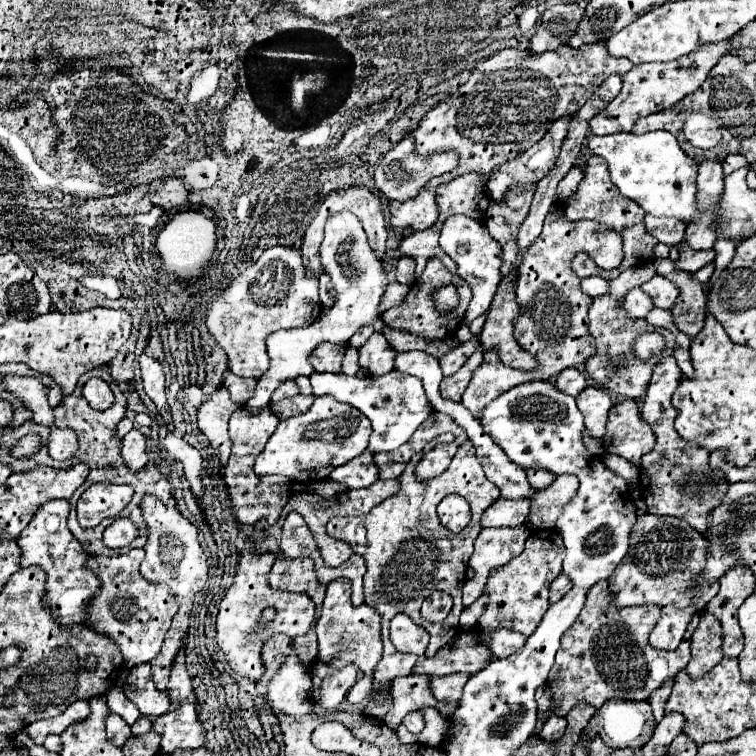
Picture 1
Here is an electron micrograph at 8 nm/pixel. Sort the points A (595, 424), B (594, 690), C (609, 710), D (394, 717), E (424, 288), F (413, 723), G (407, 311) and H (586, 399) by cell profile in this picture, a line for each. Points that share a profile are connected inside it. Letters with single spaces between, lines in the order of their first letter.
A H
B
C
D
E G
F

